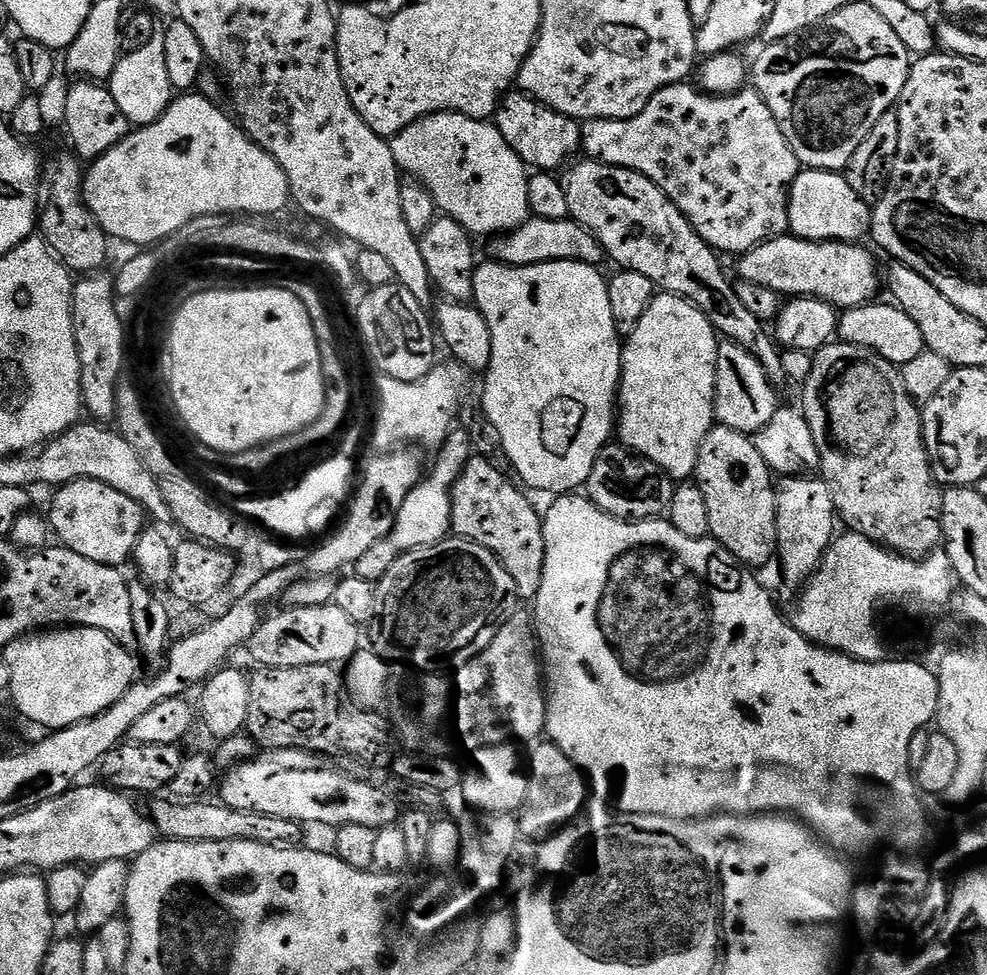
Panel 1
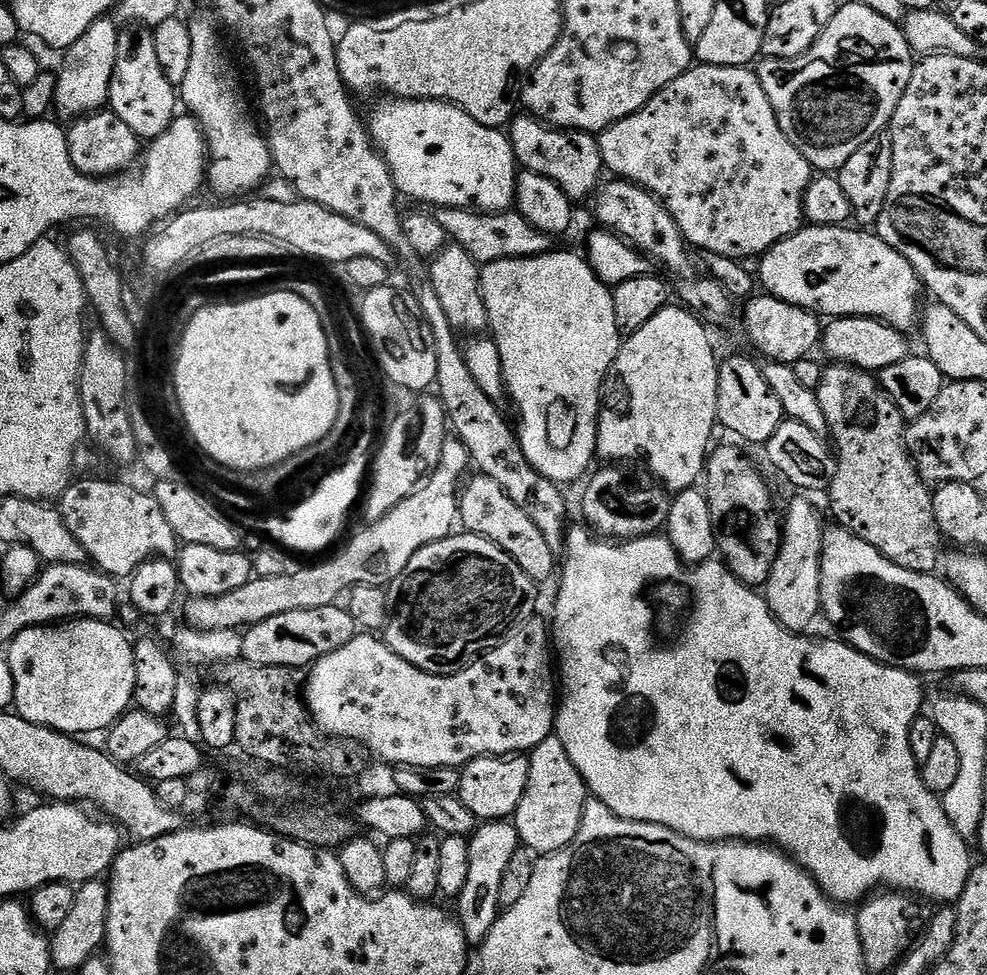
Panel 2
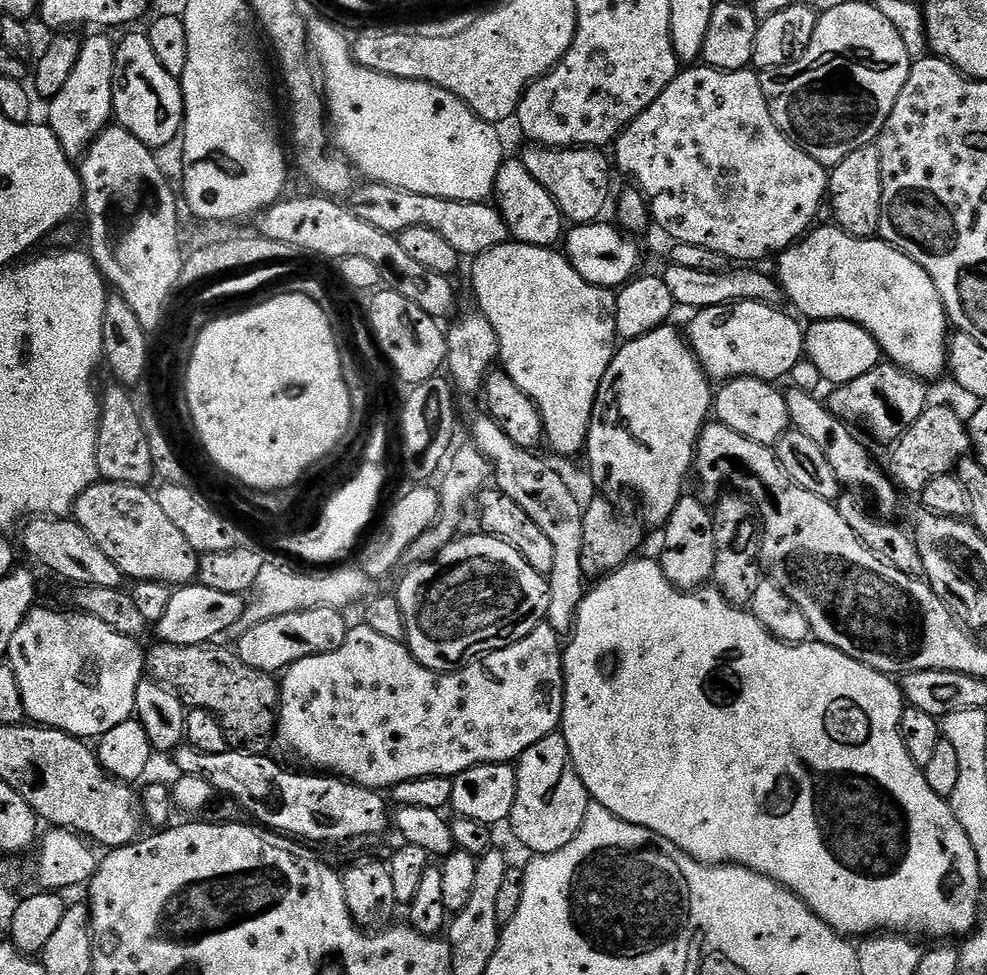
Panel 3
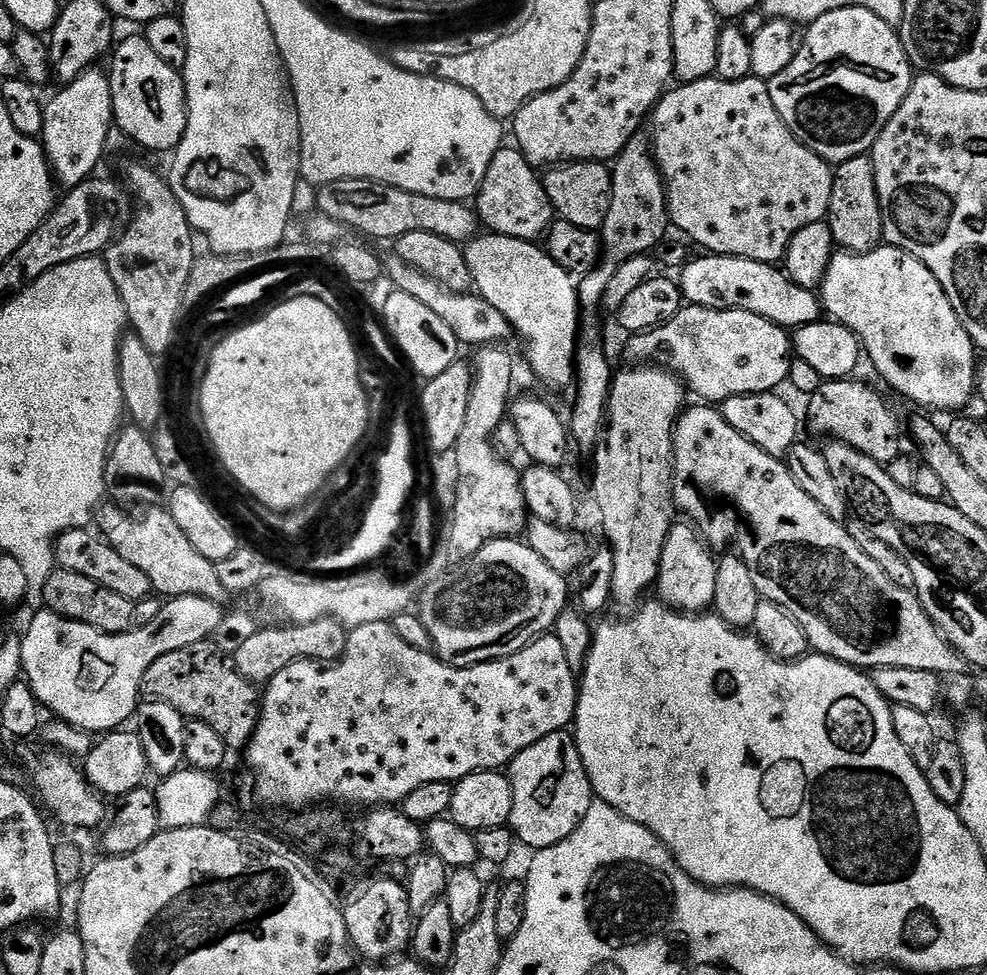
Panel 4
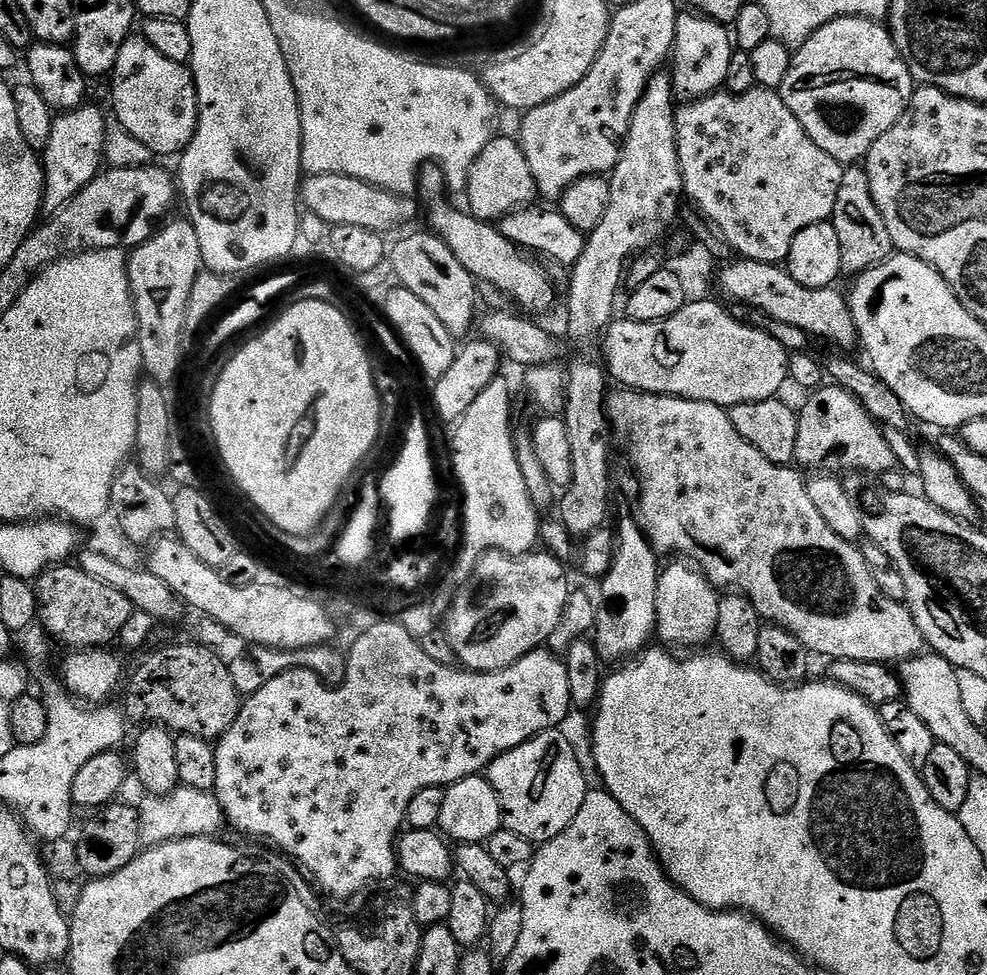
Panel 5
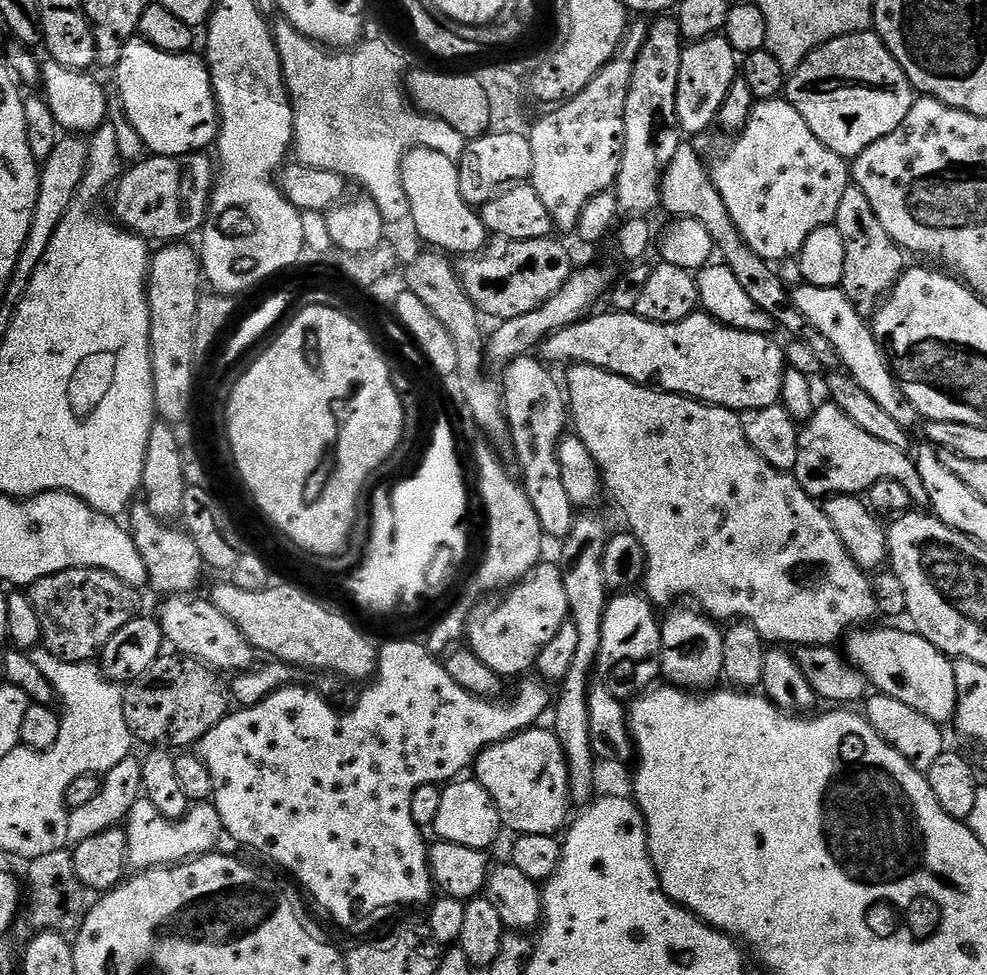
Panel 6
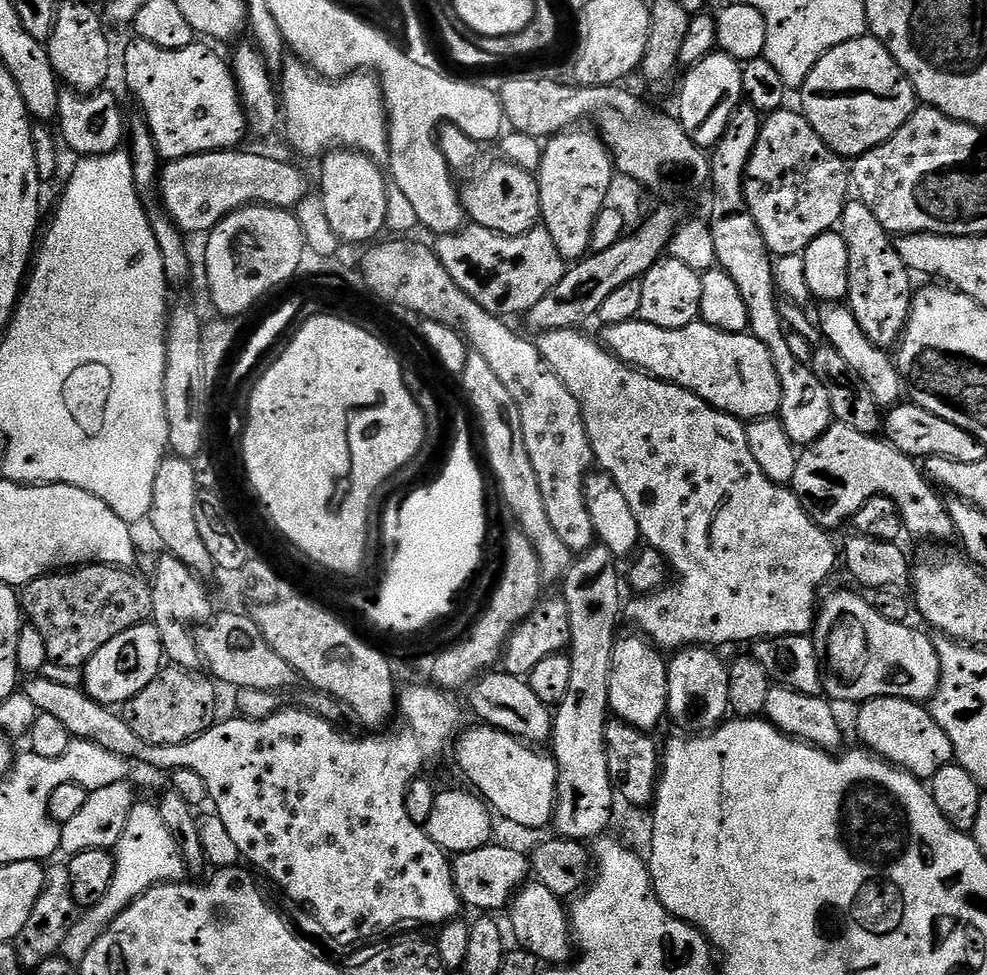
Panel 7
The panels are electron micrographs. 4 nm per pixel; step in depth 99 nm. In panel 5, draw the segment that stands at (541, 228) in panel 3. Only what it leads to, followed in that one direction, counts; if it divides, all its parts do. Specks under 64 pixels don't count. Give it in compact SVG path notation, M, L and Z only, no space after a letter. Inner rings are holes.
M503 134L492 137L486 150L478 154L478 162L470 170L470 178L466 189L468 196L467 211L477 220L485 222L499 222L511 212L517 212L519 208L529 207L532 199L537 199L534 174L530 174L530 166L526 163L526 154L522 154L519 139Z

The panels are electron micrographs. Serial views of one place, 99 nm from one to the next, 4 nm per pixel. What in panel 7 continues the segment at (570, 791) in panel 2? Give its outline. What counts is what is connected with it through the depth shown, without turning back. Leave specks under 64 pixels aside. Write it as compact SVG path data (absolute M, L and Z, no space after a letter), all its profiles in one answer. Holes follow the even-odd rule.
M465 727L454 741L456 764L468 776L473 789L486 801L497 817L523 826L547 829L556 814L556 762L547 751L537 751L531 743L497 728Z

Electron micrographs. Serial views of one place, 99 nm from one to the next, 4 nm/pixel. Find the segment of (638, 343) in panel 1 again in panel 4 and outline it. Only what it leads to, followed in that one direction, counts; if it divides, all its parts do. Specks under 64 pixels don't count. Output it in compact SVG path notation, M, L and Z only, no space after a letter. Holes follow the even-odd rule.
M628 366L625 367L625 372L617 371L612 378L612 389L608 391L608 411L606 413L606 423L602 429L602 435L600 441L596 443L596 451L591 453L590 460L592 460L592 496L596 499L596 508L600 511L600 520L604 523L604 536L606 539L607 547L611 548L612 553L614 554L614 578L612 579L612 600L615 603L620 604L630 604L632 603L638 596L642 595L647 588L651 589L653 585L656 583L656 575L660 572L660 559L662 558L662 546L666 546L666 538L668 537L668 530L670 527L670 519L668 520L668 508L670 512L669 506L669 498L670 498L670 459L672 452L672 430L676 427L677 420L680 419L680 413L682 409L685 407L686 401L684 401L684 396L686 397L686 389L677 377L673 376L671 372L663 369L657 368L655 366Z

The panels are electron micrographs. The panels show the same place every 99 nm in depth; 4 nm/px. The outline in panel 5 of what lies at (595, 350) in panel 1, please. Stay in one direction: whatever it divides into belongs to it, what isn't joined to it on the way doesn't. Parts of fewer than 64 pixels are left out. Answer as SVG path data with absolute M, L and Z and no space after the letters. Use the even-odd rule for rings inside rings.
M425 164L421 168L418 177L418 192L419 195L424 195L426 203L432 204L428 208L428 220L432 223L429 224L431 231L440 236L446 242L446 246L450 246L450 250L454 250L454 258L458 258L458 262L462 262L462 266L470 270L470 274L477 282L496 288L504 298L521 304L525 308L521 309L528 314L536 314L532 312L544 314L553 307L551 304L556 300L556 292L552 289L547 274L535 264L537 263L535 259L529 258L516 245L511 244L501 234L499 227L477 220L467 211L459 212L444 201L446 185L442 170L437 165Z

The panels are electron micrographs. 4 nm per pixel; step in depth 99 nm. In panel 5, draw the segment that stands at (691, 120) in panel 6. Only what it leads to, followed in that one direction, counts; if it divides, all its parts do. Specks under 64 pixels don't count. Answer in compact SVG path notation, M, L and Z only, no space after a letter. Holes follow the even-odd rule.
M681 11L676 18L676 41L670 57L672 89L677 101L701 100L721 91L726 82L726 70L730 70L730 58L734 51L734 40L729 29L709 16L695 11Z

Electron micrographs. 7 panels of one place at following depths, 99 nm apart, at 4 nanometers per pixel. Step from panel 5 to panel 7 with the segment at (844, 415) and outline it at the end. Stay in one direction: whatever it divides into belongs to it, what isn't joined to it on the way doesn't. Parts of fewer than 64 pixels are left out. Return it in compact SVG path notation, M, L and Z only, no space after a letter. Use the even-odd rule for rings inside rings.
M833 422L822 438L800 452L798 470L794 470L790 487L802 502L806 514L810 514L813 522L825 530L833 530L847 520L849 523L858 510L870 502L870 498L885 496L898 506L905 533L909 537L948 542L954 536L945 497L937 491L921 465L913 457L900 452L887 439L879 435L858 434L858 430L850 430L850 426L845 424Z

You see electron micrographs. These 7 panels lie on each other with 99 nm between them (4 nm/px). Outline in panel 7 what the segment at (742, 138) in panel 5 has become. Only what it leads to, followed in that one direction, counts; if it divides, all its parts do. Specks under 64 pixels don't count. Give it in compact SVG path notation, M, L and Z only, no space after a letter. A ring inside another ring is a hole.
M788 111L773 112L761 123L760 137L748 162L748 181L744 185L748 209L758 222L758 230L762 230L769 252L776 258L803 254L819 235L833 231L839 225L844 206L850 199L849 161L829 148L803 114Z

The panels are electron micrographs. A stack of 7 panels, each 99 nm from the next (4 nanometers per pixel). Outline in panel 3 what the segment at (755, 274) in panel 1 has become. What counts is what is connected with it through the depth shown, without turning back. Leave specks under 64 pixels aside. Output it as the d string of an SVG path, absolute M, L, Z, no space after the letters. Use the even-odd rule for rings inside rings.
M816 226L795 244L779 253L775 261L778 283L783 295L809 321L849 320L862 326L878 342L881 353L912 376L932 382L935 376L945 375L948 366L950 321L942 298L926 270L906 254L879 238L854 238L841 228Z

